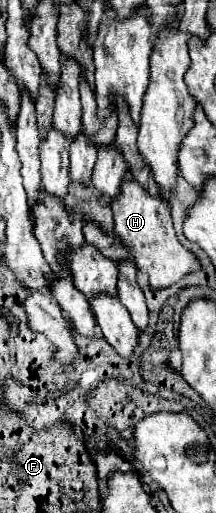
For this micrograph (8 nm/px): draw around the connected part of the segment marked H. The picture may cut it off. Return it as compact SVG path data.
M133 176L121 182L121 192L111 202L115 218L115 234L123 244L131 244L135 250L135 264L149 276L151 288L167 288L177 284L191 270L199 268L199 260L191 250L187 250L171 224L171 206L161 194L149 194Z

